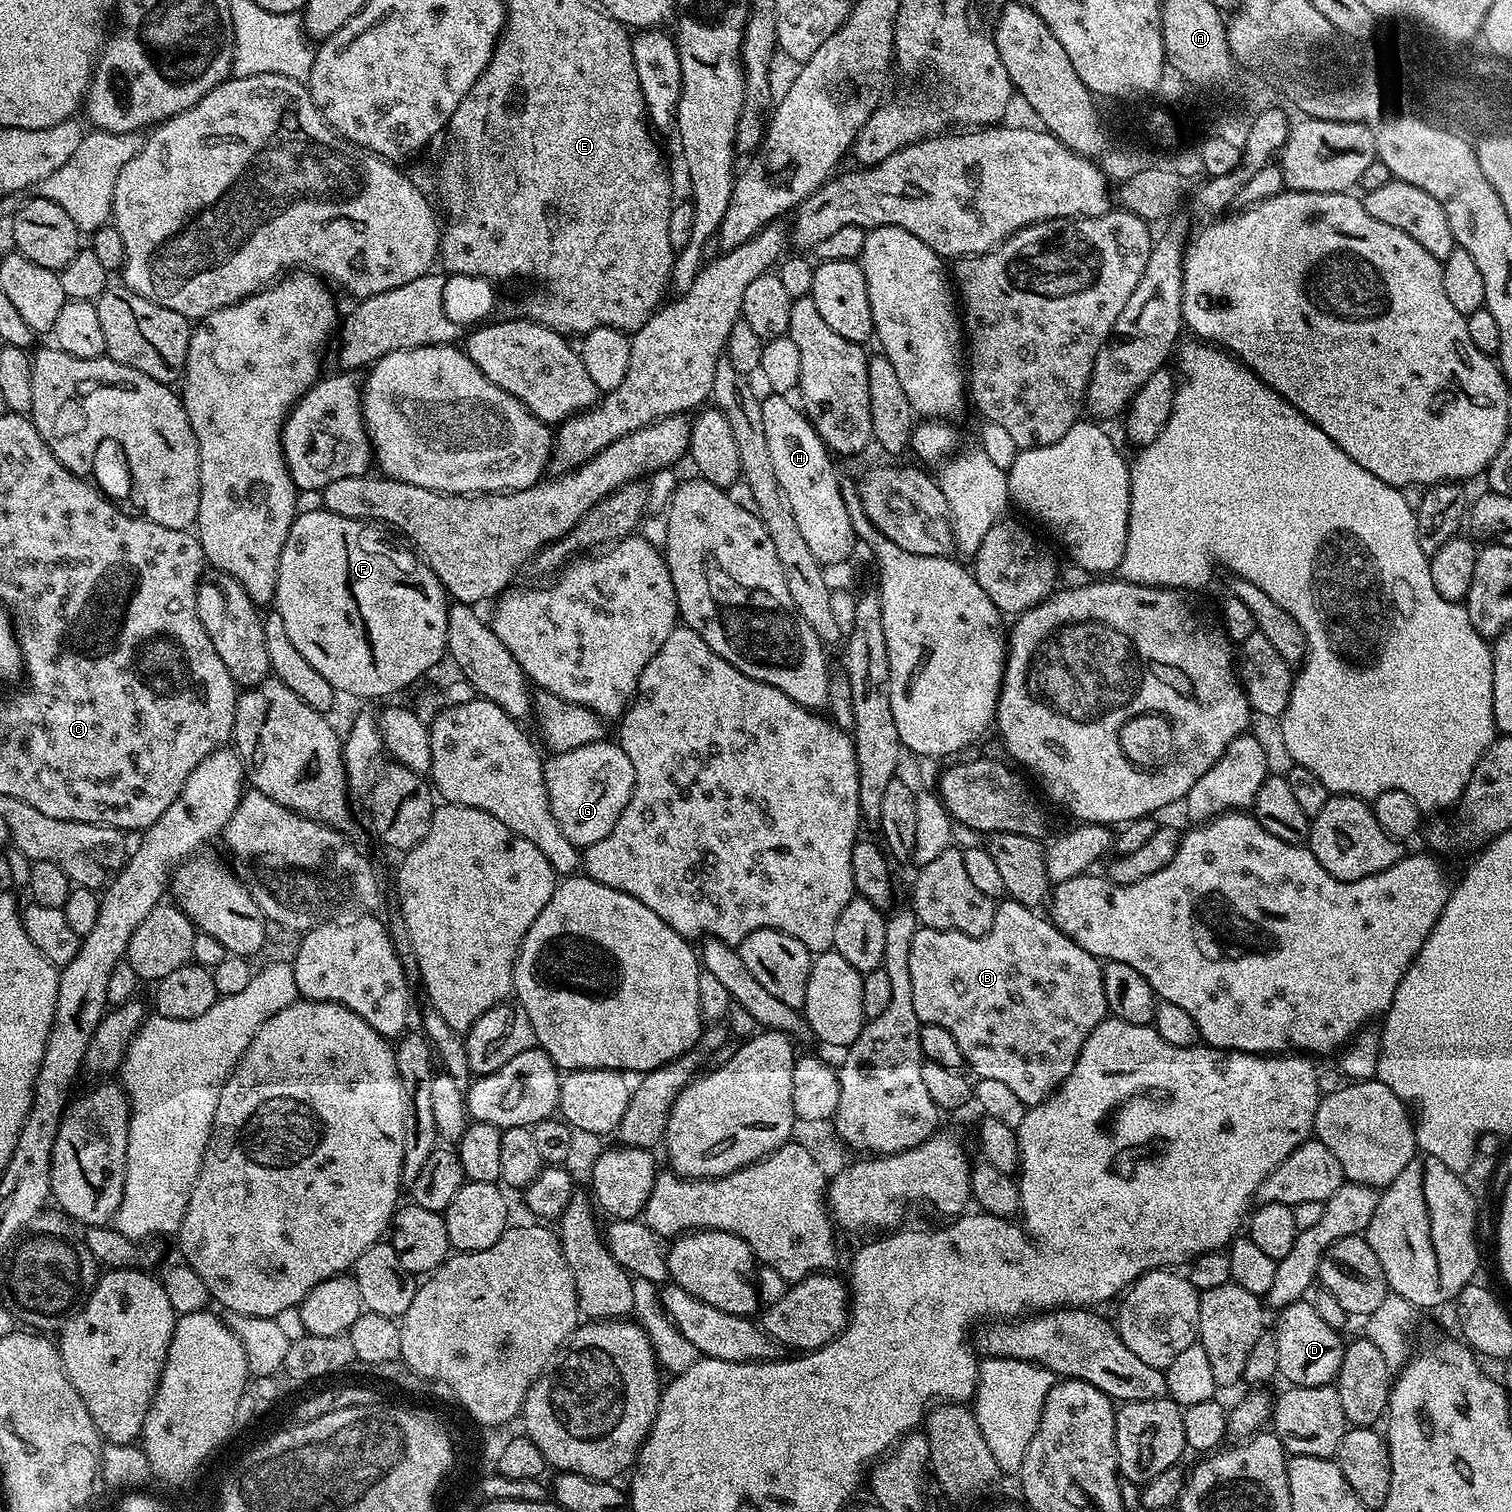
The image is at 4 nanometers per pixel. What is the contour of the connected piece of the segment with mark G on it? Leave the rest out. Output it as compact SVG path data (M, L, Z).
M599 740L578 750L557 752L544 760L544 781L550 798L550 810L570 843L583 850L594 842L602 842L614 822L626 810L634 790L634 766L619 743Z

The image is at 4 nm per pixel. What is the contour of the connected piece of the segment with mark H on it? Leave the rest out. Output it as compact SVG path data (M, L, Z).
M767 393L761 399L762 406L762 426L765 427L766 442L770 451L771 462L774 465L774 476L778 479L779 488L782 489L787 499L787 504L794 514L794 520L798 523L798 528L802 533L802 538L809 544L809 549L813 551L814 558L818 558L822 566L832 566L847 563L855 553L858 543L856 524L852 522L852 516L848 510L845 498L842 496L838 474L834 466L835 457L831 454L828 446L817 430L812 425L812 421L790 399L783 393Z

